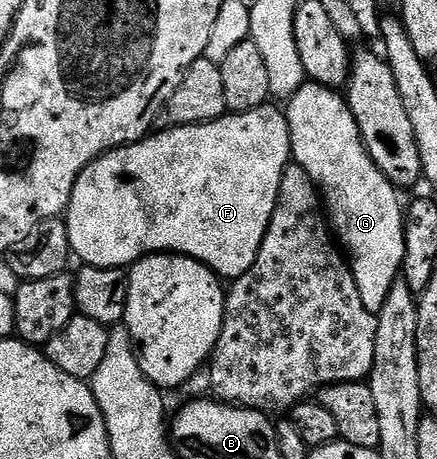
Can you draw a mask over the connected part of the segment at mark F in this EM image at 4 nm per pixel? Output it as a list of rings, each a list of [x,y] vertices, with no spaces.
[[[273,105],[256,107],[240,113],[226,113],[210,123],[196,123],[190,127],[167,127],[150,133],[138,143],[128,143],[125,147],[117,147],[105,155],[99,156],[75,181],[75,189],[69,198],[67,208],[67,226],[69,229],[69,250],[87,267],[119,267],[128,268],[138,263],[147,255],[186,255],[189,259],[197,259],[212,269],[222,280],[238,279],[251,265],[255,265],[255,257],[259,253],[259,245],[263,245],[263,237],[267,233],[267,225],[271,221],[271,213],[275,213],[275,201],[279,197],[279,181],[283,181],[283,169],[291,162],[289,150],[289,123],[285,119],[285,111],[276,111]]]

